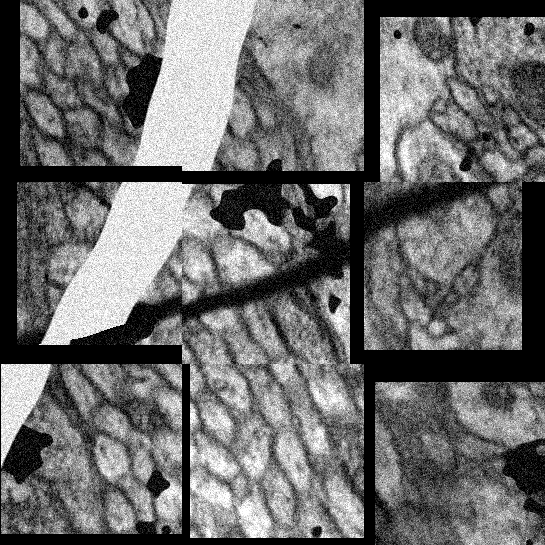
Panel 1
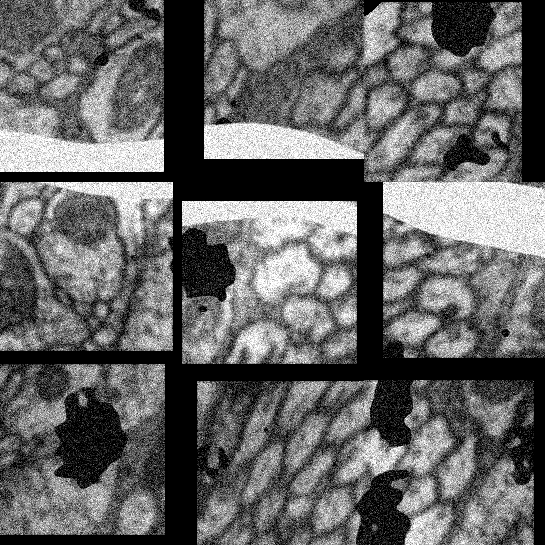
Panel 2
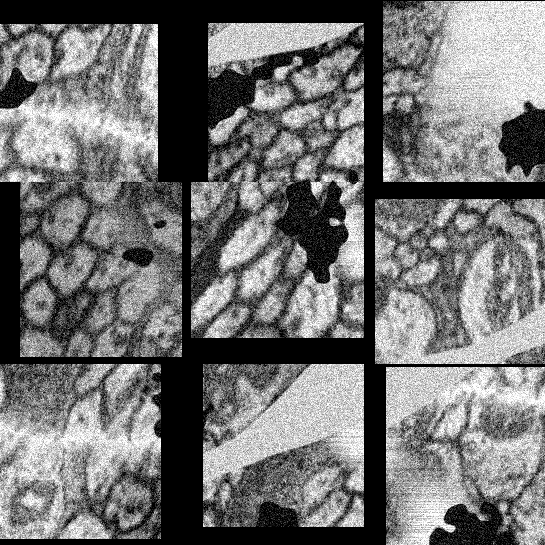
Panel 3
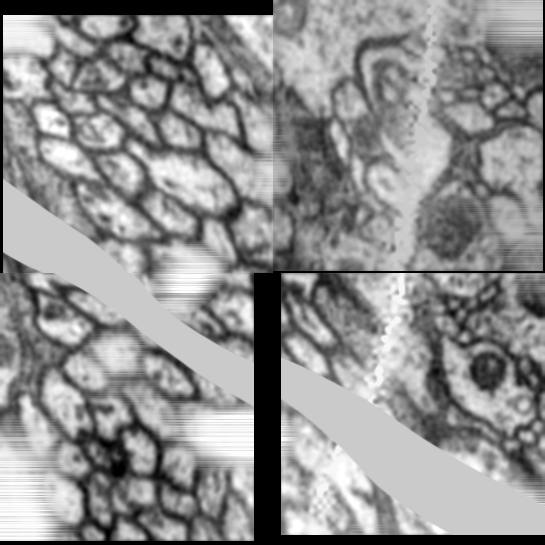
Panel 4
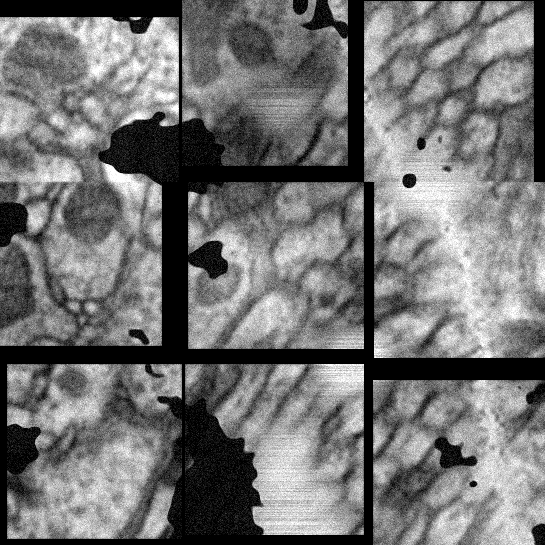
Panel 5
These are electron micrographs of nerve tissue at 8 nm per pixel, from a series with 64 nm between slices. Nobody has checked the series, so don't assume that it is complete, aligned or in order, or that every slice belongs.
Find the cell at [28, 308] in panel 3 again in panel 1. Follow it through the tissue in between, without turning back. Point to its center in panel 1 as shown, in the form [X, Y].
[175, 410]

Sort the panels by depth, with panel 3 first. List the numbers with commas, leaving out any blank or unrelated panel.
3, 5, 2, 4, 1

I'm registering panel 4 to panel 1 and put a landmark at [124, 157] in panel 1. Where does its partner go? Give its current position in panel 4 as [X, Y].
[157, 161]

